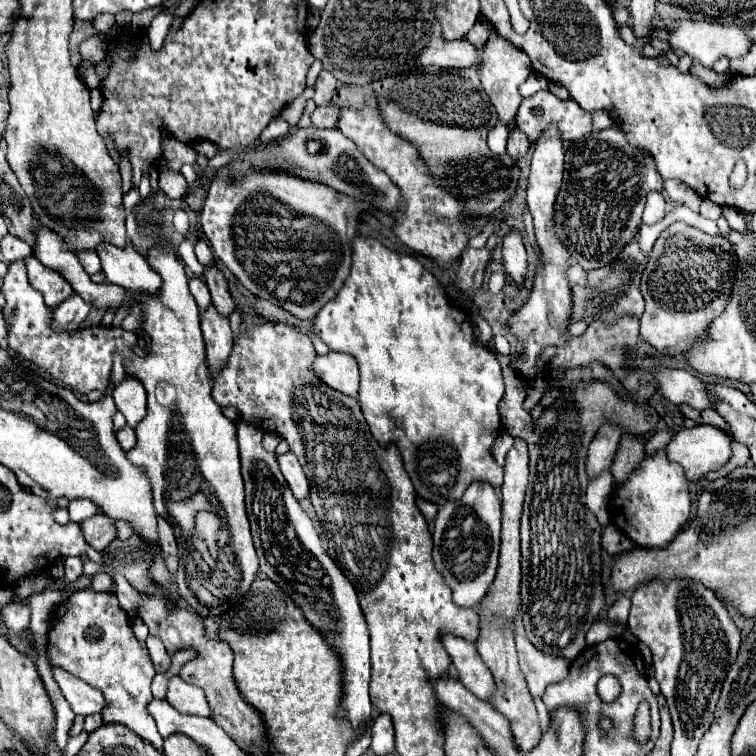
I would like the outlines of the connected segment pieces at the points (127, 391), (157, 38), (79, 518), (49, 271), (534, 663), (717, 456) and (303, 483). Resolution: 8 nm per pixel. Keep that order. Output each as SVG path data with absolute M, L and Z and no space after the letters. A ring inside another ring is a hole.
M125 378L115 390L113 398L117 410L127 418L127 424L135 428L147 414L147 392L137 378Z
M161 12L159 16L153 18L153 22L151 22L149 30L147 30L149 46L151 46L153 52L159 52L159 50L161 50L165 38L167 38L167 34L169 34L167 30L169 30L169 26L171 26L171 20L173 20L173 16L169 16L167 12Z
M75 498L71 500L69 504L69 514L71 514L71 522L83 522L87 518L91 518L93 514L97 514L99 508L91 502L91 500L81 500L81 498Z
M33 254L25 258L25 268L27 268L27 274L29 274L31 286L43 294L47 306L55 308L67 296L73 294L71 284L67 284L67 280L63 280L63 276L59 272L55 272L53 268L43 266Z
M517 634L515 644L519 654L519 666L527 678L533 698L541 698L549 684L567 678L569 660L565 656L551 656L541 652L527 640L525 634Z
M699 424L685 428L667 444L669 460L681 464L689 480L699 480L711 470L719 470L731 458L733 436L717 426Z
M287 452L287 454L277 456L277 462L279 462L279 468L281 468L281 472L283 472L283 476L285 476L285 480L287 480L289 488L291 488L291 492L293 492L293 496L297 500L307 498L309 496L309 482L305 478L297 458L291 452Z

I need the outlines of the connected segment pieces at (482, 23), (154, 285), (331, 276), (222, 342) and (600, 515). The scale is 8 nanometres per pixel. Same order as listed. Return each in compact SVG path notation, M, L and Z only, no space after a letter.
M477 20L475 26L471 28L471 32L467 34L467 40L469 40L471 44L475 44L477 48L481 48L481 46L487 42L491 30L493 30L491 22L487 22L487 20Z
M101 242L97 246L97 254L101 258L107 282L133 290L137 294L139 292L153 294L159 290L161 286L159 274L153 268L149 268L147 260L139 252L135 252L131 244L127 244L125 248L117 248L113 244Z
M253 166L247 174L229 174L229 168L221 168L211 180L199 218L203 236L209 240L215 256L251 294L283 306L301 320L315 318L319 308L337 296L339 288L349 276L351 242L357 232L357 220L359 214L369 208L369 204L279 168Z
M211 304L205 312L201 312L201 330L203 330L211 376L215 376L215 372L225 364L233 348L233 334L231 334L229 318L221 316L217 308Z
M603 472L601 478L595 478L587 486L585 495L585 506L589 508L601 526L609 524L609 514L607 514L607 496L613 490L613 476L609 472Z

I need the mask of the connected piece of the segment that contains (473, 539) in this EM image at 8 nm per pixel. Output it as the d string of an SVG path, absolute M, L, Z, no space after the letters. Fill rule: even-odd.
M473 482L459 500L449 500L439 508L433 528L433 560L453 590L455 604L475 608L495 580L501 534L501 500L499 486Z

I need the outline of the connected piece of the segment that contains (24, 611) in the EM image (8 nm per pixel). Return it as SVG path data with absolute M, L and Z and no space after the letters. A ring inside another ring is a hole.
M17 600L13 606L7 606L3 610L3 622L9 626L7 640L11 640L11 644L21 648L21 652L31 654L29 648L23 648L23 640L19 640L19 632L23 628L29 628L29 608L25 606L25 602Z

